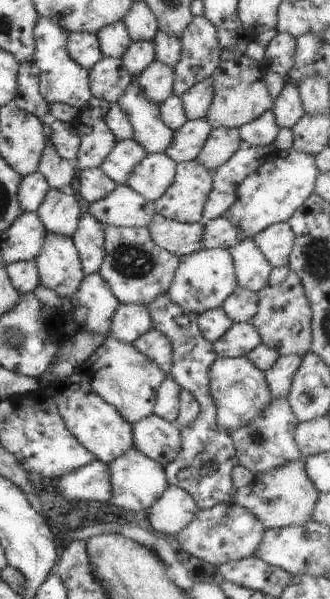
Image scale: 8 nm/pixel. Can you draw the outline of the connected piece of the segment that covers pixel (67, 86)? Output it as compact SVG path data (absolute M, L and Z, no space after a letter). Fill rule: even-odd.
M39 17L34 28L34 42L36 53L34 63L40 70L42 97L48 103L65 103L80 109L93 97L90 89L88 70L77 64L67 52L65 43L69 34L50 18Z

